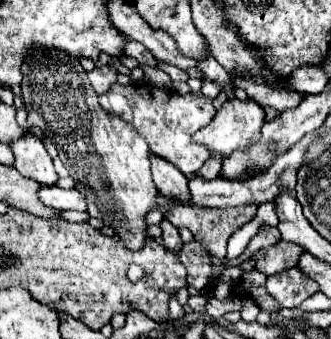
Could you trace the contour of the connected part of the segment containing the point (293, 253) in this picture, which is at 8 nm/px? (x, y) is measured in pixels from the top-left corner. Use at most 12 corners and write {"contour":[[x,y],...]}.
{"contour":[[282,239],[254,255],[258,271],[276,275],[294,267],[302,247]]}

